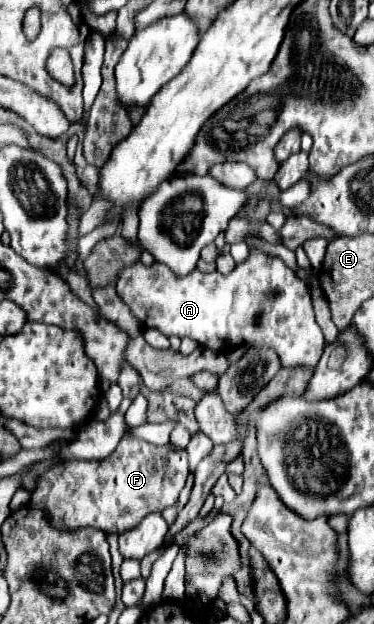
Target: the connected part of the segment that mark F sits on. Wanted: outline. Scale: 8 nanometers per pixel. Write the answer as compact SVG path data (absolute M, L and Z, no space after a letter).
M126 434L108 458L54 464L32 492L32 502L46 506L54 526L94 526L120 534L138 526L146 514L172 506L188 472L186 450L174 450L170 444L156 446Z

